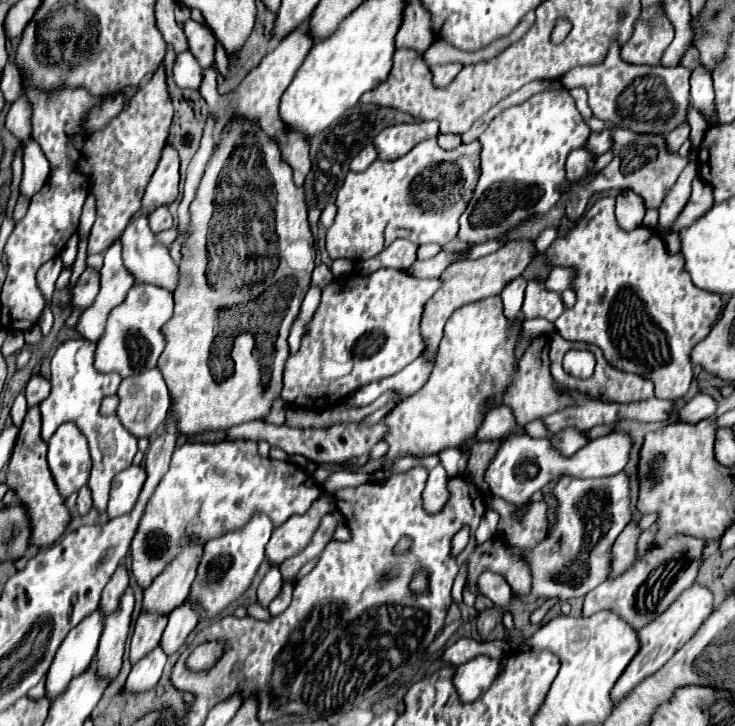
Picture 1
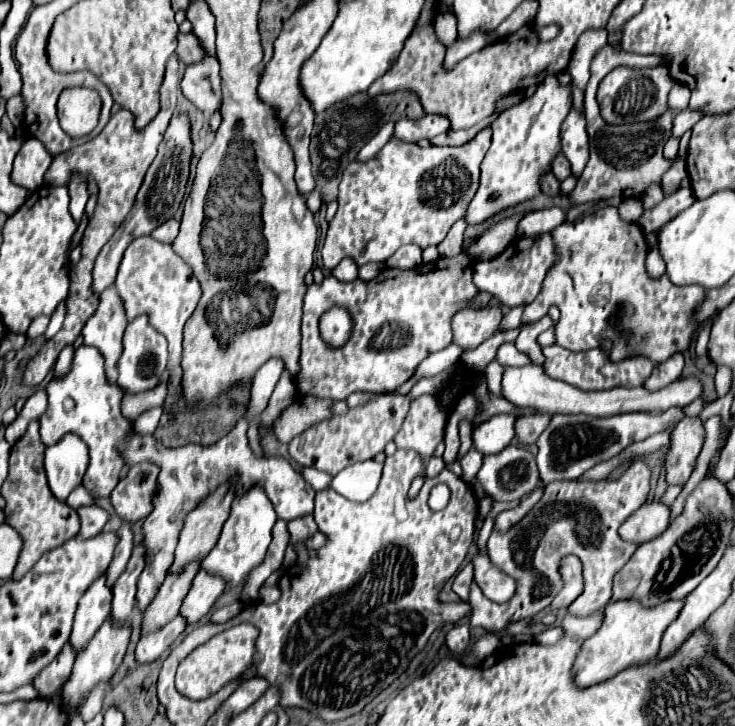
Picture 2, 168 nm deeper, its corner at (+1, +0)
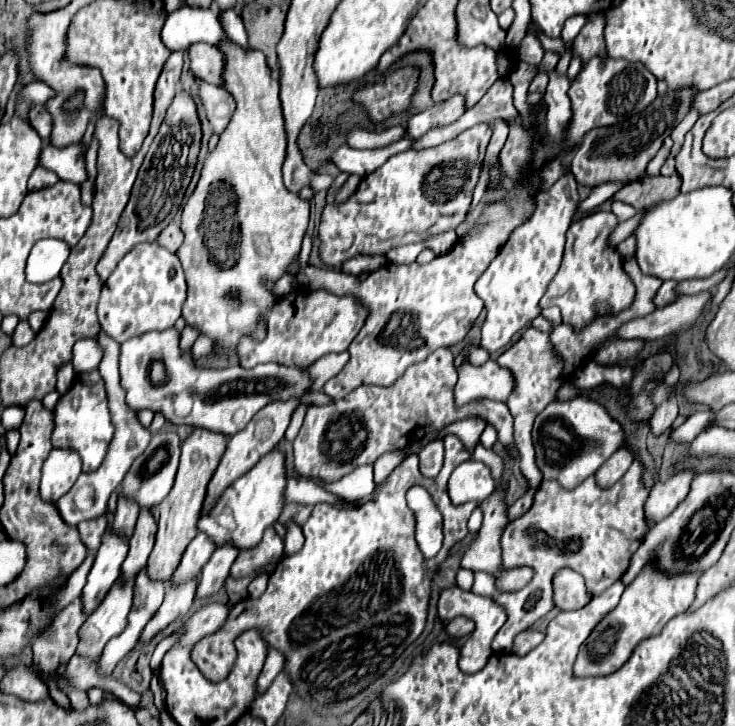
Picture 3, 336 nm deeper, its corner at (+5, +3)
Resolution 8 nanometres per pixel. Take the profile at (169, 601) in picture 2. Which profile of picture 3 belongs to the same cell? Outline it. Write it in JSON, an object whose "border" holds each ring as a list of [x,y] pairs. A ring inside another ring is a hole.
{"border":[[[199,532],[195,536],[195,540],[191,540],[191,544],[187,546],[181,562],[177,564],[173,576],[171,576],[171,584],[183,584],[183,582],[189,582],[189,580],[195,580],[203,566],[207,564],[207,560],[211,558],[211,554],[215,552],[213,544],[209,544],[209,538]]]}

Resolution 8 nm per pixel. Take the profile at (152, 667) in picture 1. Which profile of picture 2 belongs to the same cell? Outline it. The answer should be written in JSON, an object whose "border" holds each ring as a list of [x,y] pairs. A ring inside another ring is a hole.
{"border":[[[177,615],[173,621],[169,621],[165,627],[153,631],[153,633],[145,633],[139,643],[137,643],[137,651],[135,657],[139,663],[151,663],[155,661],[171,643],[177,641],[177,637],[187,629],[187,621],[183,615]]]}

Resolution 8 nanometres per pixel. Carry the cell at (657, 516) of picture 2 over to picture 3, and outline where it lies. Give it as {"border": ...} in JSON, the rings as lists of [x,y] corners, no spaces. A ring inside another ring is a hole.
{"border":[[[679,472],[667,482],[657,482],[651,488],[651,494],[645,502],[645,518],[649,522],[661,522],[667,518],[681,500],[685,500],[689,492],[689,484],[693,480],[693,472]]]}

